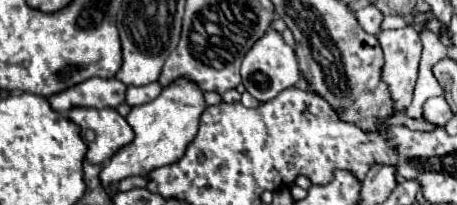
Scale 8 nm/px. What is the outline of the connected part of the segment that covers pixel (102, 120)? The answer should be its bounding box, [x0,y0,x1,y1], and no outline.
[68,108,134,164]

